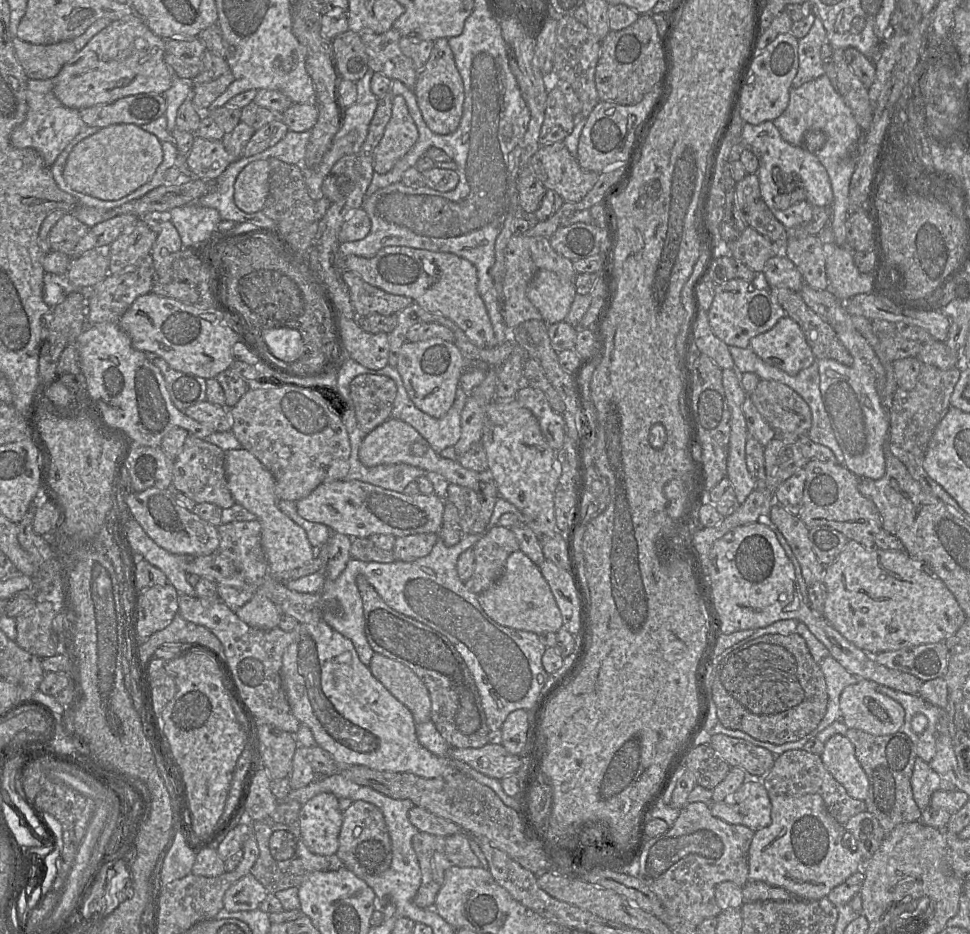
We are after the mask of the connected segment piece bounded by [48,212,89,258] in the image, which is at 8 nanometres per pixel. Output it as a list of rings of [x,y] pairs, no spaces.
[[[66,212],[50,230],[48,235],[50,250],[62,252],[71,258],[75,246],[88,230],[85,224],[70,212]]]

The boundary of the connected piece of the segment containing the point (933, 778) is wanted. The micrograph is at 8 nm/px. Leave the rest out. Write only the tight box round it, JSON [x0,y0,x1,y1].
[911,757,940,811]

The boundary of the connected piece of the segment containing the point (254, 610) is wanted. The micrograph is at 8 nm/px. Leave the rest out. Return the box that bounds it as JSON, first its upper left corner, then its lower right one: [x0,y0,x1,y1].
[234,587,282,630]

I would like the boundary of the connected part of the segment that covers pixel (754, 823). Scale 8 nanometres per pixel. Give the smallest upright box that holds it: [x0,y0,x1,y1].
[710,778,771,831]

